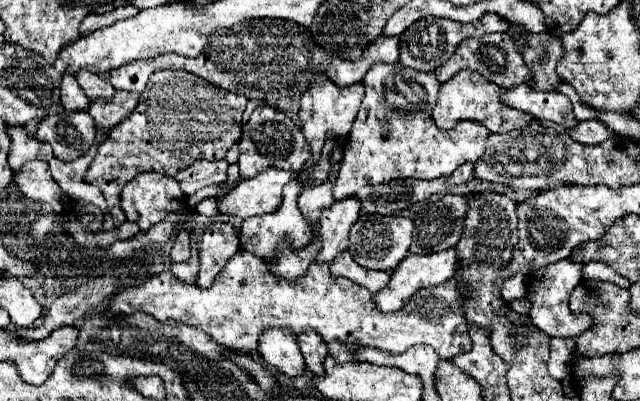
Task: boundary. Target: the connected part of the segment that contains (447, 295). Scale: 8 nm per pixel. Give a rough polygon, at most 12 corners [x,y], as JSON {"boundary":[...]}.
{"boundary":[[239,249],[211,289],[171,271],[115,295],[249,353],[263,329],[395,355],[473,347],[449,279],[381,313],[311,263],[285,281]]}

